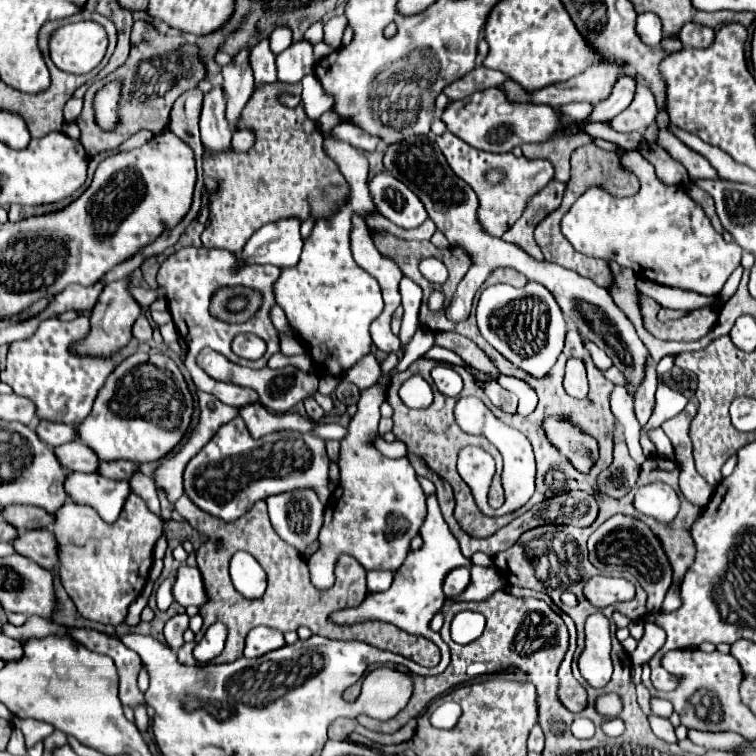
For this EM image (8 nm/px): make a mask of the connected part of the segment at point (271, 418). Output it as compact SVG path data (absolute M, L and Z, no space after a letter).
M259 402L243 406L239 414L245 420L253 438L259 438L277 430L299 430L303 434L313 434L313 430L317 428L317 422L311 422L309 418L303 418L295 412L285 412L285 414L269 412Z

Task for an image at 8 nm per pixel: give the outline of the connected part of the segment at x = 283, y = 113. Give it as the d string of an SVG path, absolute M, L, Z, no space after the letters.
M263 84L257 86L253 92L253 98L249 100L249 106L245 106L245 114L241 116L239 128L253 128L257 134L255 146L245 154L235 154L231 148L221 154L221 158L209 158L209 154L203 156L203 178L205 188L209 190L209 204L211 204L211 220L207 228L213 232L213 236L201 236L201 242L207 248L225 248L233 254L241 254L245 242L251 238L255 230L261 226L281 220L281 218L299 218L301 222L307 218L319 220L329 218L335 214L351 196L349 184L345 176L341 174L339 166L327 156L323 150L323 136L317 136L317 124L309 120L303 112L303 106L287 108L279 102L281 94L301 94L301 84Z

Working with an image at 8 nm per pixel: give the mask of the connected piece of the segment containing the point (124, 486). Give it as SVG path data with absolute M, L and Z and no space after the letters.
M71 472L65 480L65 490L69 490L69 498L77 504L87 504L99 512L99 516L113 524L123 510L131 486L129 482L109 480L101 474L77 474Z

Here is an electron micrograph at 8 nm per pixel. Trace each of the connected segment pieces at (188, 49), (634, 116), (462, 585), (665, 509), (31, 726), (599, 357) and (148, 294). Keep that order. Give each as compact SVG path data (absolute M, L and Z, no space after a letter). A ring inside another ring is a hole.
M137 20L133 24L131 32L131 54L125 64L121 64L115 72L111 72L106 78L94 82L83 98L83 108L77 124L81 128L81 142L85 150L95 156L105 150L115 150L121 142L125 142L129 136L133 136L139 130L151 130L153 134L159 134L169 124L169 112L173 102L187 92L189 88L195 88L201 80L207 78L207 68L203 60L199 58L197 44L191 38L167 38L155 30L155 26L147 20ZM113 78L125 78L125 102L121 102L121 126L113 130L113 134L101 134L101 128L95 122L93 110L93 94L105 84L112 82Z
M639 82L637 94L635 94L631 106L627 110L623 110L617 118L611 120L611 128L617 132L635 132L635 130L641 130L641 128L653 124L655 116L657 116L655 96L649 92L647 86L643 86Z
M463 566L463 568L451 570L451 574L449 574L449 578L445 578L445 586L443 586L445 596L447 596L447 598L453 598L453 596L461 594L461 592L467 588L469 580L471 580L471 576L469 576L469 568Z
M653 482L647 486L641 486L635 494L635 508L641 514L655 516L661 522L671 522L677 515L680 508L680 500L677 493L663 484L663 482ZM643 506L647 506L643 512Z
M13 716L11 722L15 724L15 728L19 728L25 736L25 742L27 742L27 748L35 746L37 742L45 740L49 734L55 732L55 728L51 724L45 724L41 720L25 720L25 718L19 718L19 716Z
M593 348L593 350L591 350L591 358L593 358L593 362L595 362L601 370L609 370L609 368L613 366L611 358L609 358L603 350L599 350L599 348Z
M131 286L131 290L133 290L133 296L137 298L137 302L141 306L149 306L159 298L157 290L143 290L143 288L137 288L137 286Z

